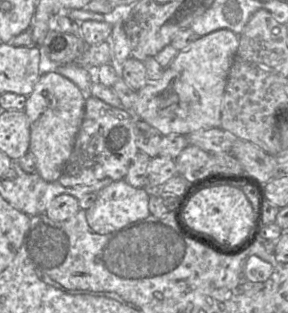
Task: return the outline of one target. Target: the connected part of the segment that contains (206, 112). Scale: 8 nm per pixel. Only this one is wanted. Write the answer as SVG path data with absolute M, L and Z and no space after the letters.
M220 29L200 36L187 48L179 51L165 68L160 80L147 83L137 92L133 114L147 122L163 136L188 135L194 131L219 128L221 106L227 77L239 45L239 35Z

